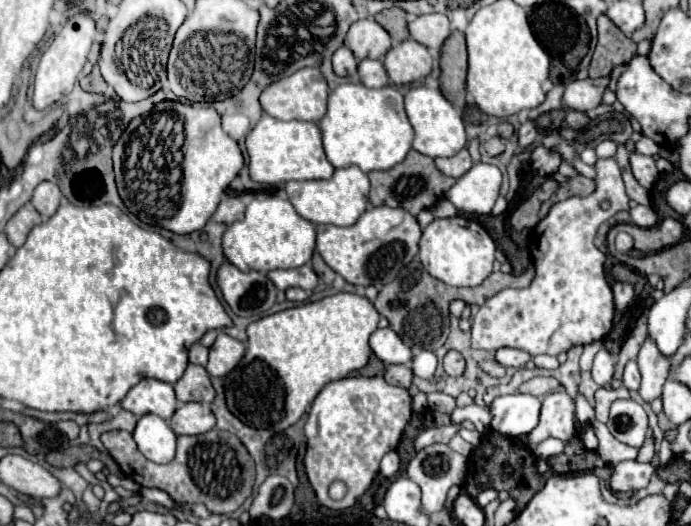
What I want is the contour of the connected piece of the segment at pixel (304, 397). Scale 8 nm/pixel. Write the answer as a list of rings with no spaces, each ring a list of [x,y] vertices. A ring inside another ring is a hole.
[[[336,293],[320,301],[302,303],[250,323],[246,329],[248,349],[240,363],[240,371],[236,367],[228,377],[224,377],[228,409],[250,427],[274,431],[288,429],[306,413],[306,409],[312,405],[312,401],[328,381],[344,379],[354,371],[360,371],[368,363],[372,355],[368,341],[370,335],[378,329],[378,321],[380,315],[366,297],[356,293]]]

